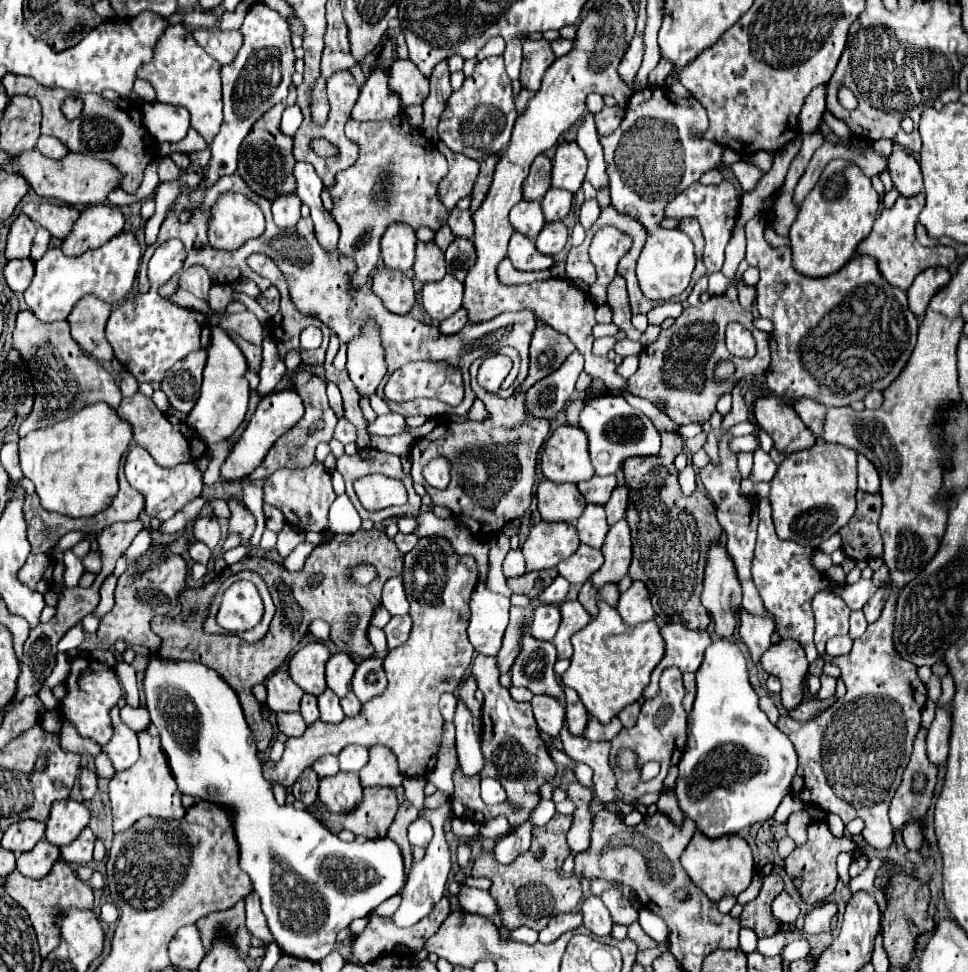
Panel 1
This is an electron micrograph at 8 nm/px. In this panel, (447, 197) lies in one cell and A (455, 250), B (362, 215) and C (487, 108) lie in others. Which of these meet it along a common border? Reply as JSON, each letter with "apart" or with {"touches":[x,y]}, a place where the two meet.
{"A":"apart","B":{"touches":[438,185]},"C":{"touches":[459,152]}}

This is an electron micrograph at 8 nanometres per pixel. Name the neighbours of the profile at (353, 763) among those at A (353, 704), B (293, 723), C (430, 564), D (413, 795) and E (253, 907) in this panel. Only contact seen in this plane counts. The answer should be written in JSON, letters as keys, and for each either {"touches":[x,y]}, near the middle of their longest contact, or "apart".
{"A":"apart","B":"apart","C":{"touches":[352,744]},"D":"apart","E":"apart"}

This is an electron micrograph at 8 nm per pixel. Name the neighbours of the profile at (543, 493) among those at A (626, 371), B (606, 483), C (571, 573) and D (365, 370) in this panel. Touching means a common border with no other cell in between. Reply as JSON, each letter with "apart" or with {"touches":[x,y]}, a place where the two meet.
{"A":"apart","B":{"touches":[580,494]},"C":"apart","D":"apart"}

